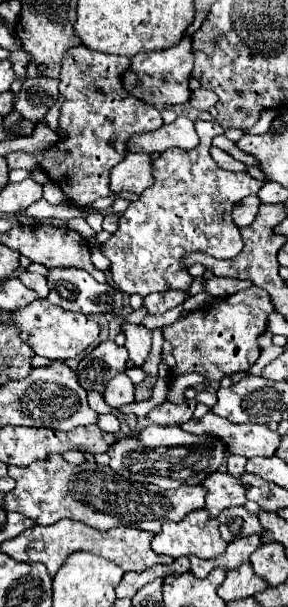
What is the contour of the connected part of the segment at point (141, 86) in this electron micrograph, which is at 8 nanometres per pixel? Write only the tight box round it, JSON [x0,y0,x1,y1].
[122,33,194,107]

